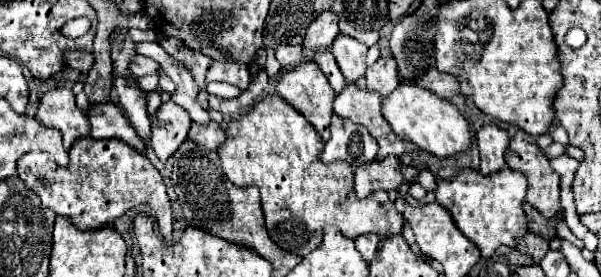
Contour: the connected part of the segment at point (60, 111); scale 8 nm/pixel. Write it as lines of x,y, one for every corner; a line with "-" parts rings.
52,88
48,90
40,104
36,118
48,126
62,132
64,148
70,150
74,140
90,134
90,122
82,114
82,110
74,102
74,94
70,88

